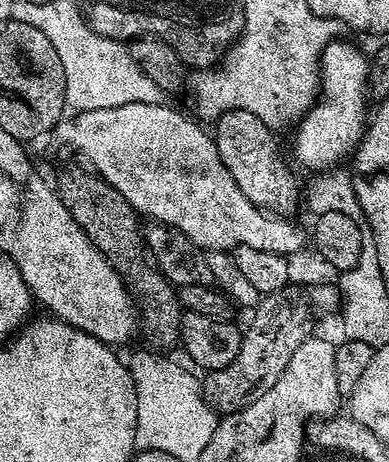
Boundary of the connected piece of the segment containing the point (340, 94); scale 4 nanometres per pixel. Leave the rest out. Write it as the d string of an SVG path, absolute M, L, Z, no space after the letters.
M336 41L323 50L321 90L317 102L299 120L295 131L295 159L311 173L327 173L339 162L350 160L363 139L369 122L367 93L368 56L362 55L351 43Z

